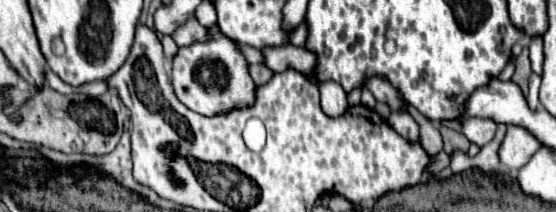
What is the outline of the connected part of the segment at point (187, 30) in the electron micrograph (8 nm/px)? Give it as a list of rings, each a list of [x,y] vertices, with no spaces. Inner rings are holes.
[[[190,17],[188,21],[184,21],[174,33],[172,33],[172,39],[176,41],[176,45],[190,45],[192,41],[204,41],[204,33],[206,33],[206,27],[202,27],[194,17]]]

